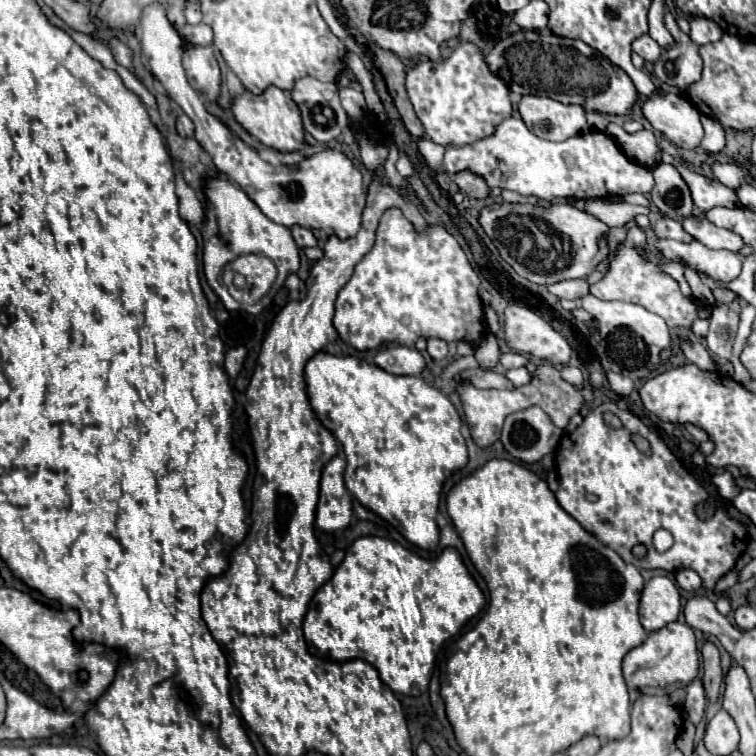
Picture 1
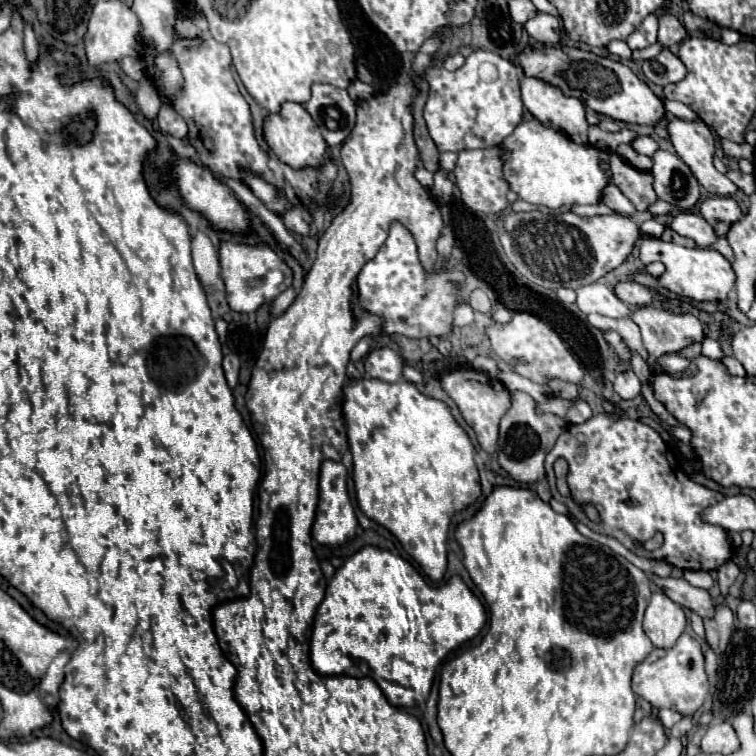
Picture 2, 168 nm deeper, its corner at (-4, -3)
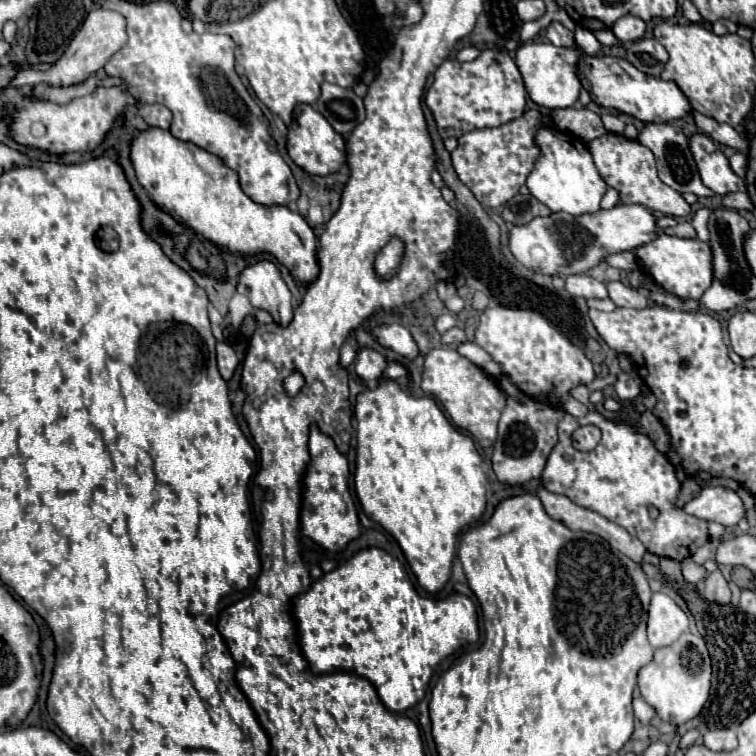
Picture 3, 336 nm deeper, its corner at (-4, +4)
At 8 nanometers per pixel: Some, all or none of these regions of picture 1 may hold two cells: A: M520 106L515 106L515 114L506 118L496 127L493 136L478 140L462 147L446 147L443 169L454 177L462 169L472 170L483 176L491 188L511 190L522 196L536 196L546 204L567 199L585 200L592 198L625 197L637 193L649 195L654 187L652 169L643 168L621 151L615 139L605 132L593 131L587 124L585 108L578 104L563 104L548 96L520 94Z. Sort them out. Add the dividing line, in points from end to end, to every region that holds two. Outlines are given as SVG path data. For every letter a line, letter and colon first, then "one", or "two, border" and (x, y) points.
A: two, border (515, 113), (532, 132), (539, 137), (551, 141), (562, 141), (568, 137), (592, 130)

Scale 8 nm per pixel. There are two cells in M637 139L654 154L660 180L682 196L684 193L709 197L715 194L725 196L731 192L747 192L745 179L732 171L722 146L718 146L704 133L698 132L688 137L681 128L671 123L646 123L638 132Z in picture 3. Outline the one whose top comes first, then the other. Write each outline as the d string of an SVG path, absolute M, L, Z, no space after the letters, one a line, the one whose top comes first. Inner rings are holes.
M646 123L638 132L637 139L654 154L658 177L664 184L674 188L682 196L684 193L694 193L699 197L715 196L715 192L703 184L694 157L692 157L692 151L690 151L689 137L681 128L673 126L671 123Z
M701 132L689 136L689 145L699 176L706 187L720 196L731 192L747 192L745 179L732 171L722 146Z

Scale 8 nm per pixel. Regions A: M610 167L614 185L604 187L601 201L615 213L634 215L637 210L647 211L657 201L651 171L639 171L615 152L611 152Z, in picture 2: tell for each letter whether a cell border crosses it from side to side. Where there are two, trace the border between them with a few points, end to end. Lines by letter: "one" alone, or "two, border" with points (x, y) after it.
A: two, border (614, 184), (626, 197), (636, 210)

